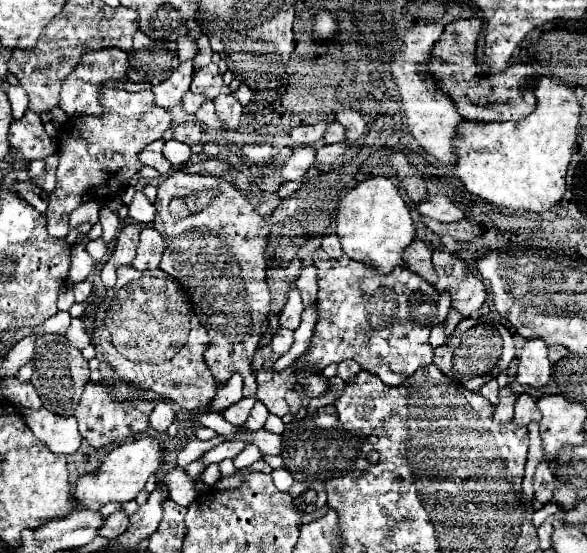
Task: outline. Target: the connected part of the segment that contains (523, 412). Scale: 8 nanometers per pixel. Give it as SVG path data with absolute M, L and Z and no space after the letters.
M522 393L518 397L518 403L516 403L514 421L518 425L528 425L530 421L538 421L538 419L540 419L540 411L536 409L536 399L528 393Z

